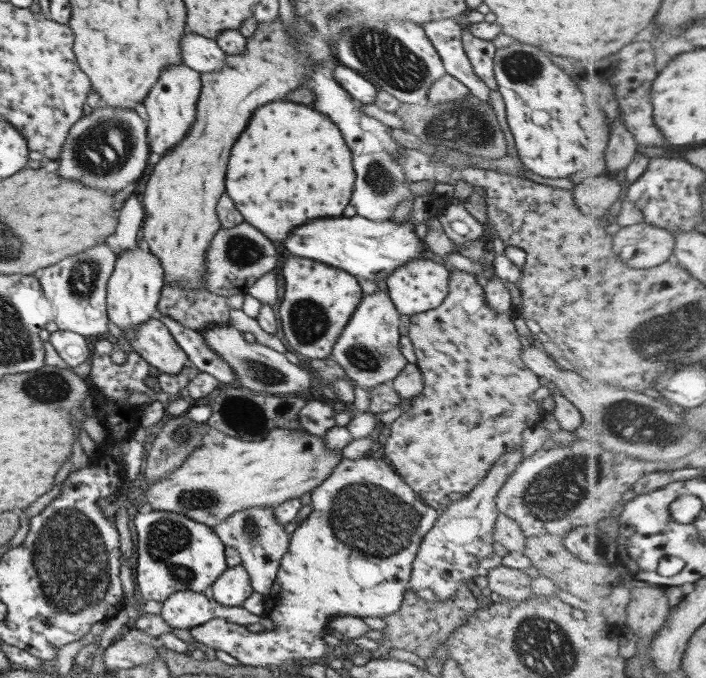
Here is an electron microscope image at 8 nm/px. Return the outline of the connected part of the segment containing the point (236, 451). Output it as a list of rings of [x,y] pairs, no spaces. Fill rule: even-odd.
[[[208,422],[200,423],[200,426],[205,428],[206,432],[202,438],[202,445],[186,457],[174,473],[158,483],[150,483],[150,486],[144,487],[144,509],[174,512],[212,527],[242,510],[253,507],[274,508],[284,505],[288,500],[302,497],[328,479],[344,459],[342,452],[332,452],[324,446],[324,437],[314,436],[306,430],[275,428],[260,442],[246,442],[226,436],[222,431],[212,428]]]

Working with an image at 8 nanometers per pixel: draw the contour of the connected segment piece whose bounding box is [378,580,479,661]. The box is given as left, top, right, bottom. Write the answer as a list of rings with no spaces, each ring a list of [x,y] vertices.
[[[472,580],[463,583],[462,588],[456,591],[455,597],[450,597],[447,601],[422,601],[408,588],[400,608],[394,614],[382,618],[385,627],[384,638],[378,641],[381,644],[379,654],[382,655],[388,649],[398,649],[412,652],[424,661],[433,658],[440,644],[447,642],[447,636],[463,625],[467,621],[467,616],[479,607],[477,598],[469,588],[472,583]]]

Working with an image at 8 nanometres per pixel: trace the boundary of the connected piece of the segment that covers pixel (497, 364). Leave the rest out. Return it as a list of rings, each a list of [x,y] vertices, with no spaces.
[[[455,271],[449,275],[449,291],[446,298],[438,308],[418,313],[410,317],[408,336],[412,341],[418,365],[423,374],[424,388],[421,397],[411,402],[410,408],[403,412],[391,425],[388,426],[389,438],[386,439],[384,446],[385,456],[388,463],[394,467],[395,472],[416,491],[416,495],[428,504],[431,508],[440,511],[442,500],[452,492],[460,492],[464,496],[474,489],[479,483],[490,474],[492,467],[508,454],[510,450],[522,447],[522,433],[526,428],[534,428],[541,422],[547,413],[534,399],[533,394],[541,387],[539,376],[530,370],[521,359],[521,352],[525,345],[525,341],[521,338],[514,327],[514,319],[519,316],[514,308],[508,309],[506,312],[498,314],[492,307],[489,307],[485,297],[483,287],[476,281],[476,274],[466,271]]]

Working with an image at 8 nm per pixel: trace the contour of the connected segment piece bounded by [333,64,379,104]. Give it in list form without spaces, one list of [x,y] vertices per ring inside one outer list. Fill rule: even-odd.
[[[338,64],[333,70],[333,77],[356,102],[374,104],[379,90],[373,82],[366,80],[359,72]]]

